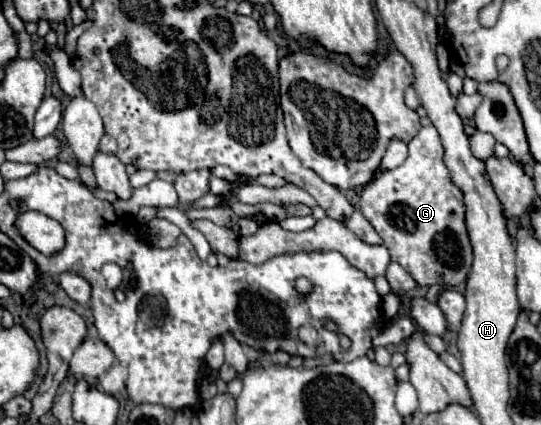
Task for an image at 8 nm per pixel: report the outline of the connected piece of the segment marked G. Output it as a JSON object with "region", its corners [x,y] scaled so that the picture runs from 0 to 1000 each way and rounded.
{"region":[[[784,296],[754,334],[754,372],[728,400],[706,400],[665,461],[665,499],[706,555],[725,616],[736,616],[773,673],[847,673],[872,626],[872,579],[858,527],[854,452],[835,433],[821,391],[806,301]]]}

